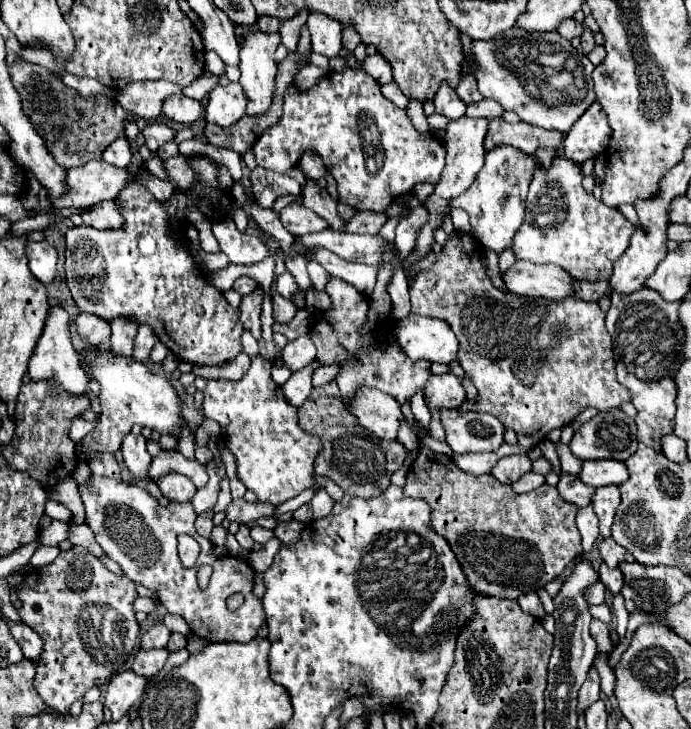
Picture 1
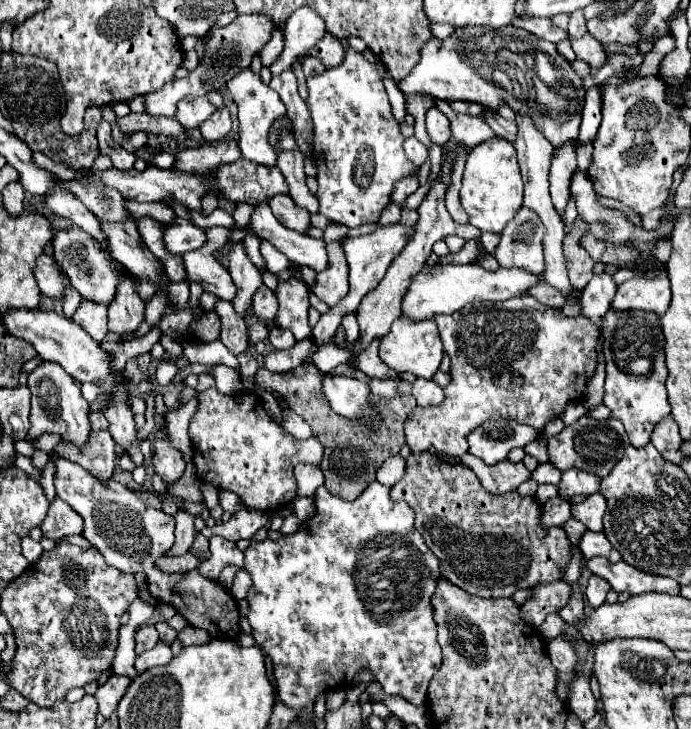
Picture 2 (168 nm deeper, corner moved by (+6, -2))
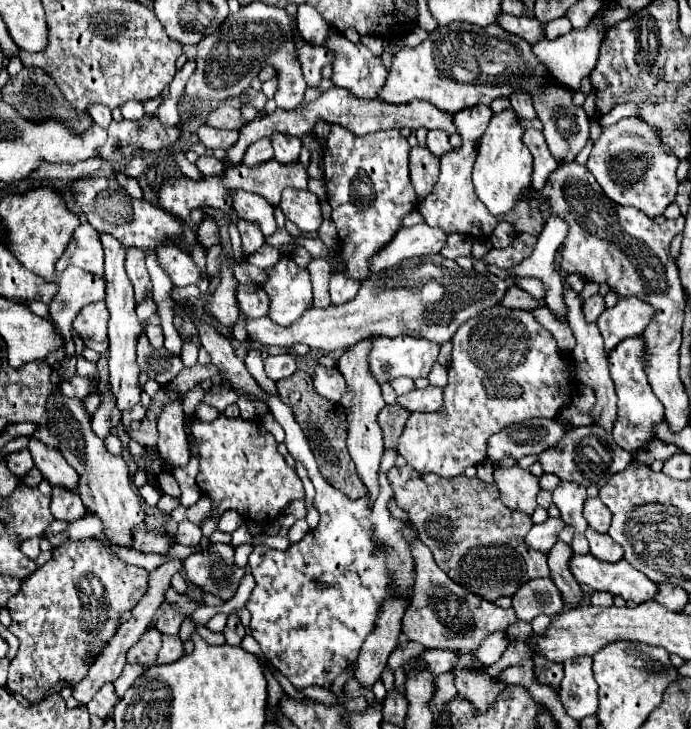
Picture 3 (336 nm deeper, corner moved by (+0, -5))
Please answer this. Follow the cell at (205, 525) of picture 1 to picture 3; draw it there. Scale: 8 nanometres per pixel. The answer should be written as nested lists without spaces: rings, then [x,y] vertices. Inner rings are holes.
[[[211,544],[207,552],[195,552],[183,560],[185,576],[199,590],[209,592],[223,602],[237,592],[245,570],[235,566],[231,544]]]

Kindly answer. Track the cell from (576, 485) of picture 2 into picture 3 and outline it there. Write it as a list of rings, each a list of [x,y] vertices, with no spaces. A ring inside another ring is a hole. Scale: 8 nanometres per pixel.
[[[561,482],[553,490],[553,504],[561,512],[561,520],[569,526],[575,528],[575,538],[573,538],[573,552],[589,552],[587,540],[585,540],[585,530],[587,530],[587,520],[583,518],[583,504],[587,500],[587,490],[585,486],[573,484],[573,482]]]

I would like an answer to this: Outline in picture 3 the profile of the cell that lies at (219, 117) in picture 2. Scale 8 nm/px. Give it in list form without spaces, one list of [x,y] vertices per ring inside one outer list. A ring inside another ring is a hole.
[[[203,124],[197,130],[197,136],[205,144],[205,148],[209,148],[209,150],[215,150],[215,148],[229,150],[237,142],[239,132],[235,132],[235,130],[215,130],[215,128]]]

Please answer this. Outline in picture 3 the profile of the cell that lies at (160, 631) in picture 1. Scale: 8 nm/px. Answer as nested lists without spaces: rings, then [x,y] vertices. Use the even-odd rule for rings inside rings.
[[[155,626],[147,628],[145,634],[131,646],[127,652],[127,662],[129,664],[141,664],[141,666],[153,666],[157,652],[161,648],[161,634],[155,630]]]

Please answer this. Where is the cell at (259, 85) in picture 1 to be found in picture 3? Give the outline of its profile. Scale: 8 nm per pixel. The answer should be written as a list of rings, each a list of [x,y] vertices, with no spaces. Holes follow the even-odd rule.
[[[261,138],[259,142],[251,144],[243,156],[243,166],[257,166],[263,164],[267,160],[273,158],[273,148],[271,148],[271,140],[269,138]]]

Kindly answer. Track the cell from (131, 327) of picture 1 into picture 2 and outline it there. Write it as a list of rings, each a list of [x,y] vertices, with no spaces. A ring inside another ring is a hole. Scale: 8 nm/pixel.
[[[123,279],[117,287],[117,295],[109,305],[109,331],[119,337],[133,335],[137,327],[143,323],[145,301],[135,291],[135,283],[131,279]]]

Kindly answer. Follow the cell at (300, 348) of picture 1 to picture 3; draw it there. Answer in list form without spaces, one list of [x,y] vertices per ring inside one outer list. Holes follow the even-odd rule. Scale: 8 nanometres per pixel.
[[[291,354],[267,356],[263,364],[265,364],[265,374],[275,382],[281,378],[289,378],[295,372],[295,358]]]

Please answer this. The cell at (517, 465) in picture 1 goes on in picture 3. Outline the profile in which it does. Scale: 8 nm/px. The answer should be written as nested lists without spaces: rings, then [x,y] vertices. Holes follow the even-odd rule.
[[[519,466],[513,468],[497,468],[495,470],[495,484],[501,492],[501,502],[511,508],[525,514],[533,514],[537,508],[537,492],[539,492],[539,480]]]

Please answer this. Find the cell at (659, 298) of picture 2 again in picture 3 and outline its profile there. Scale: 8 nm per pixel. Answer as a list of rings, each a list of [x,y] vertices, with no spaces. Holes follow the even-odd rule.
[[[621,298],[613,308],[603,310],[597,318],[599,332],[605,340],[607,354],[625,338],[639,336],[651,322],[653,308],[639,298]]]

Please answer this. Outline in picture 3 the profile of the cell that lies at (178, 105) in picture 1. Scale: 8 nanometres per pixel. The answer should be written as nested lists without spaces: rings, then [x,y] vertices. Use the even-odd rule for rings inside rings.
[[[219,106],[215,112],[209,114],[207,124],[213,128],[225,128],[225,130],[241,130],[247,122],[241,116],[239,108],[231,106]]]

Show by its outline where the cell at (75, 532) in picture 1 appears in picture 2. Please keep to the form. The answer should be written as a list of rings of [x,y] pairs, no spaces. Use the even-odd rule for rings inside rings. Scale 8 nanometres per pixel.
[[[55,499],[49,507],[45,521],[41,523],[41,531],[43,531],[45,539],[59,543],[65,537],[81,535],[83,533],[83,519],[65,501]]]

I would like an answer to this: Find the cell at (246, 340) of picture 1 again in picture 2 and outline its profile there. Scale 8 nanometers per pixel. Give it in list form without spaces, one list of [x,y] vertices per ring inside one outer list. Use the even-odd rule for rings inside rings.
[[[219,301],[215,305],[215,313],[221,317],[221,343],[235,355],[247,351],[247,327],[243,317],[233,311],[233,305],[229,301]]]

